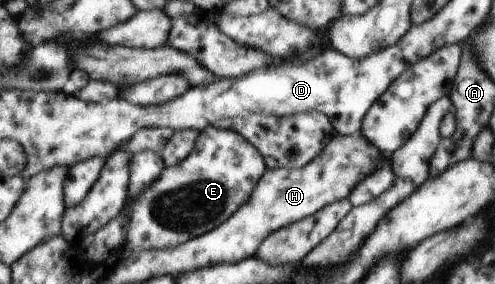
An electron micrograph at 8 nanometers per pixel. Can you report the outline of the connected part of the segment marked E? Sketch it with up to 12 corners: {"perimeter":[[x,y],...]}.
{"perimeter":[[199,129],[179,166],[123,207],[125,250],[227,222],[267,170],[239,132]]}

